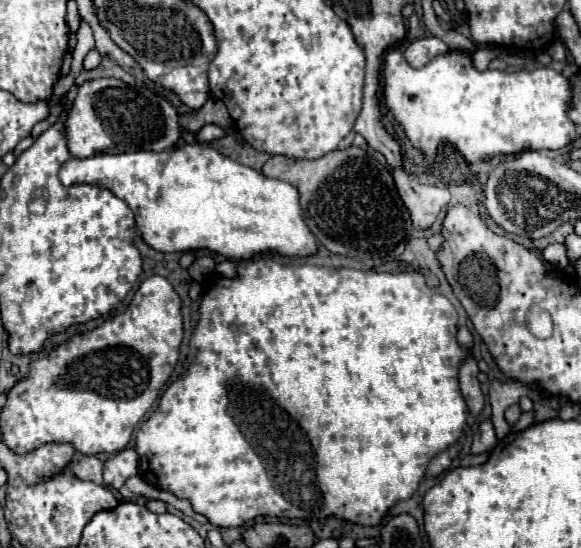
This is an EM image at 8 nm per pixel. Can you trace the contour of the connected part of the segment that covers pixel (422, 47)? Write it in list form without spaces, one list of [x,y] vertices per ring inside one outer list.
[[[422,38],[422,40],[416,40],[412,44],[408,44],[406,48],[406,60],[410,66],[416,66],[416,68],[422,68],[426,66],[432,58],[436,58],[438,54],[446,54],[450,48],[440,40],[440,38]]]

